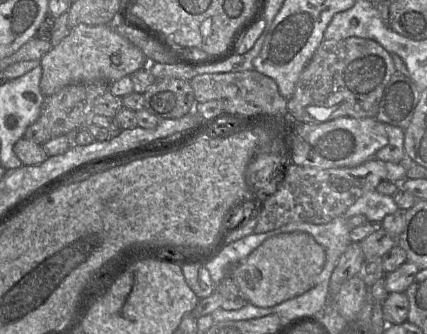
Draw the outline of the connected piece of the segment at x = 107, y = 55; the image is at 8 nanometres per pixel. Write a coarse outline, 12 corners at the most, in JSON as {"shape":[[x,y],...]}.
{"shape":[[78,24],[40,59],[40,90],[147,68],[109,24]]}

